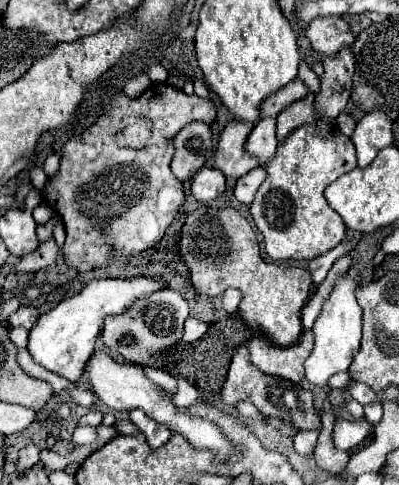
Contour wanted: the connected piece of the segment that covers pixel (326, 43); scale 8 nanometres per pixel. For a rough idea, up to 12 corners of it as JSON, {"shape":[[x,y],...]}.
{"shape":[[317,16],[305,34],[313,50],[333,56],[355,40],[341,16]]}

